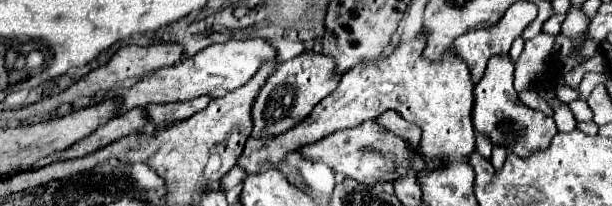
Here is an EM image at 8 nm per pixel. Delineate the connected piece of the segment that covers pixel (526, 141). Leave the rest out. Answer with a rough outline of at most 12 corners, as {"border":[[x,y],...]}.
{"border":[[509,53],[475,85],[473,125],[511,153],[549,147],[553,117],[521,109]]}

